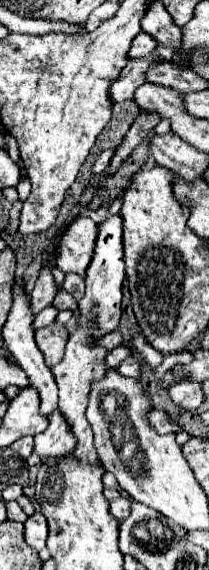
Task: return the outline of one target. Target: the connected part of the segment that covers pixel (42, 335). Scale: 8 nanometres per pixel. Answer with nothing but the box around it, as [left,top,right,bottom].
[35,322,69,368]

